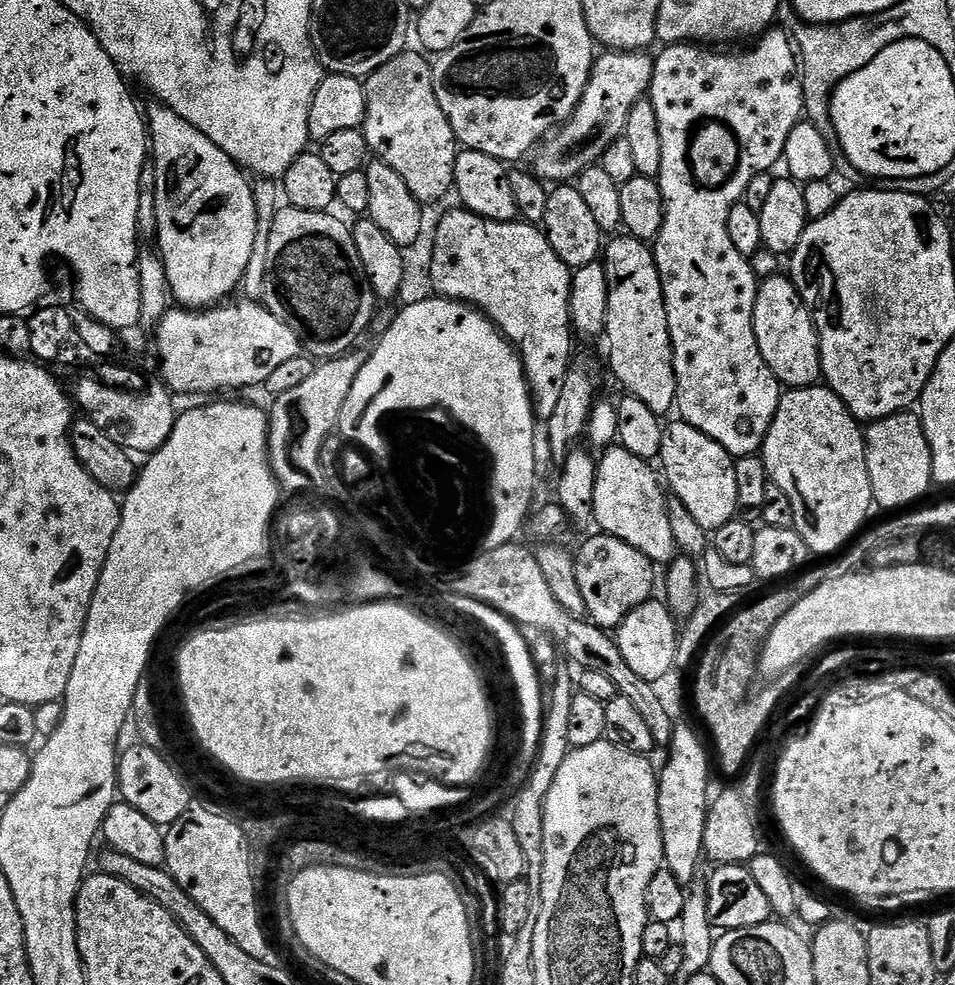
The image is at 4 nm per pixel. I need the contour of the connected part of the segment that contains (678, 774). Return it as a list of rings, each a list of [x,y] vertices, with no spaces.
[[[677,723],[673,730],[672,740],[667,747],[668,765],[663,769],[662,767],[658,772],[658,783],[660,789],[658,790],[658,814],[660,815],[660,829],[662,830],[662,838],[664,839],[664,864],[672,871],[674,876],[678,878],[678,882],[685,886],[691,885],[697,879],[696,867],[699,866],[700,860],[704,856],[704,835],[706,834],[706,818],[708,817],[708,806],[710,803],[710,792],[708,796],[708,752],[704,749],[704,744],[700,741],[700,736],[688,724]]]

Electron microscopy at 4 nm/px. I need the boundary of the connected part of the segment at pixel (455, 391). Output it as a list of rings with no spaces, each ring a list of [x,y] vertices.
[[[431,299],[406,305],[400,313],[397,311],[393,315],[391,326],[383,329],[381,336],[384,337],[377,342],[372,357],[369,355],[365,359],[358,378],[354,378],[354,386],[350,386],[350,398],[346,398],[340,411],[338,432],[345,441],[348,441],[351,436],[356,436],[353,445],[359,440],[364,440],[364,445],[368,444],[367,449],[380,448],[380,432],[376,432],[376,420],[380,420],[380,416],[384,416],[384,412],[392,412],[392,408],[416,408],[416,404],[448,404],[448,408],[452,408],[452,412],[456,412],[456,416],[464,416],[464,420],[468,420],[468,424],[472,424],[472,428],[476,428],[476,432],[480,432],[480,436],[484,436],[484,440],[488,440],[488,448],[492,448],[492,452],[496,452],[496,480],[500,480],[500,488],[496,488],[496,492],[500,492],[500,504],[496,504],[496,528],[492,528],[492,540],[488,540],[484,548],[490,551],[498,550],[499,547],[506,547],[507,544],[513,543],[525,531],[525,525],[529,521],[534,501],[537,499],[538,477],[535,472],[534,440],[538,433],[538,421],[536,412],[532,408],[532,394],[524,373],[524,364],[520,361],[520,354],[512,347],[512,343],[500,333],[499,328],[479,308],[473,308],[470,304],[461,304],[458,300]]]

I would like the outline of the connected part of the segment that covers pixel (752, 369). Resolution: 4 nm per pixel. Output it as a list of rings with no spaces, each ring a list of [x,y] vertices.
[[[776,26],[759,37],[758,42],[753,43],[752,46],[749,52],[736,52],[731,56],[728,50],[709,50],[707,47],[697,46],[692,42],[669,44],[663,49],[664,53],[660,57],[658,55],[655,57],[650,89],[650,99],[658,114],[658,134],[662,134],[662,170],[658,183],[664,199],[664,225],[655,238],[654,251],[658,274],[664,287],[664,305],[672,339],[672,357],[676,375],[676,408],[678,413],[680,412],[679,419],[683,423],[694,426],[694,430],[702,430],[706,438],[714,438],[714,442],[718,442],[718,446],[722,446],[734,458],[754,456],[763,449],[764,439],[774,422],[774,414],[778,410],[782,385],[770,370],[770,366],[766,366],[762,358],[762,350],[758,350],[758,338],[754,338],[754,302],[758,281],[752,269],[751,259],[740,254],[734,242],[730,242],[728,229],[730,210],[734,210],[734,206],[745,199],[747,187],[750,186],[755,175],[763,172],[771,173],[775,164],[781,163],[786,138],[790,138],[790,130],[794,130],[794,126],[801,123],[804,116],[804,95],[800,85],[798,53],[791,35],[785,29],[783,32],[780,26]]]

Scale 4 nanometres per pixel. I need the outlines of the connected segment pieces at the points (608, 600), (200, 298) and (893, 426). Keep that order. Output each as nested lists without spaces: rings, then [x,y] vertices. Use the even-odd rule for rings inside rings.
[[[607,534],[595,535],[581,546],[580,552],[575,553],[578,586],[582,589],[582,598],[586,598],[587,619],[599,628],[615,630],[635,608],[653,599],[652,587],[658,584],[658,568],[650,558],[646,558],[646,554],[642,554],[642,550],[634,550],[634,546]]]
[[[152,102],[149,108],[146,108],[146,123],[148,126],[148,135],[150,137],[150,163],[157,171],[157,230],[156,240],[160,242],[158,255],[164,261],[165,274],[168,279],[170,296],[177,305],[183,306],[189,310],[207,310],[221,302],[227,301],[232,291],[241,287],[244,275],[247,270],[247,263],[250,262],[250,256],[254,251],[255,234],[258,229],[258,210],[255,208],[255,194],[253,192],[253,181],[246,175],[245,169],[241,168],[236,161],[232,160],[222,149],[202,130],[190,126],[186,118],[174,114],[166,105],[159,102]]]
[[[915,411],[895,412],[892,416],[871,421],[864,434],[864,449],[872,498],[879,507],[881,504],[884,508],[907,509],[912,506],[907,504],[922,499],[928,487],[933,487],[932,451]]]

